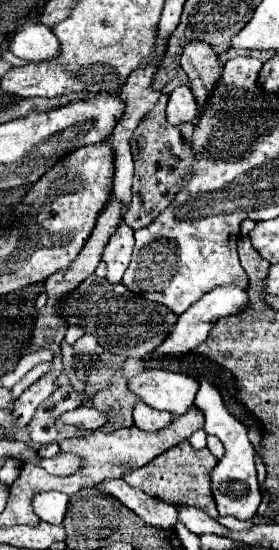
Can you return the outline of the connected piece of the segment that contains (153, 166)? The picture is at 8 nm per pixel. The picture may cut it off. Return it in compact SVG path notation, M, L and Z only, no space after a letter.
M162 94L156 106L140 120L138 128L130 138L132 156L134 156L134 184L132 184L132 202L126 214L126 224L132 230L144 228L152 222L174 196L182 190L182 172L190 172L190 164L194 164L194 152L190 148L192 124L172 126L166 120L166 102L168 96Z

